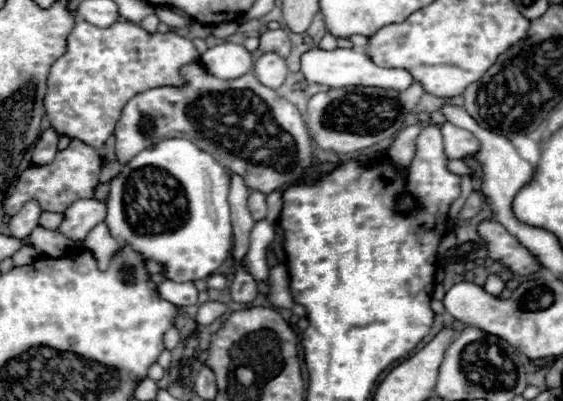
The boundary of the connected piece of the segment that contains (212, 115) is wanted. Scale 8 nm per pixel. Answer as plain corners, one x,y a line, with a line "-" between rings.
191,62
185,64
179,74
187,82
185,86
157,86
153,90
145,90
133,96
123,108
123,114
115,128
115,152
121,164
127,164
143,148
149,148
165,138
181,136
191,140
193,144
199,144
199,148
215,156
215,160
231,172
239,172
239,176
243,176
247,188
251,190
269,194
281,186
301,182
305,170
313,164
315,154
311,150
305,120
291,102
283,100
275,90
263,86
251,72
235,80
221,80
207,74
199,62

